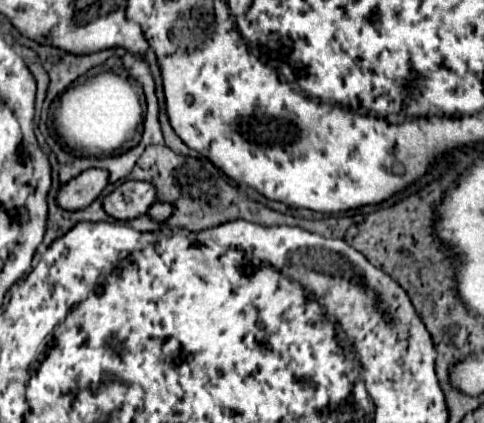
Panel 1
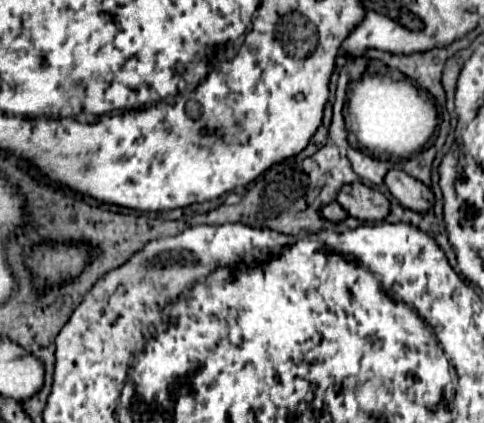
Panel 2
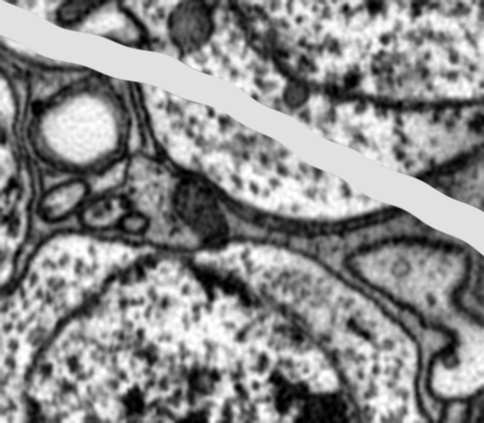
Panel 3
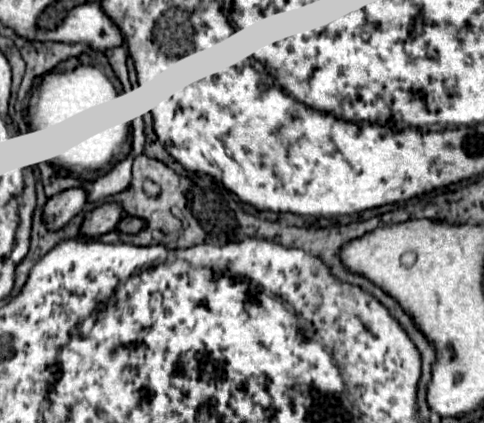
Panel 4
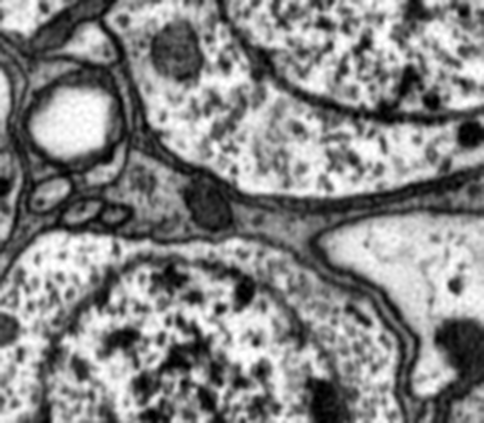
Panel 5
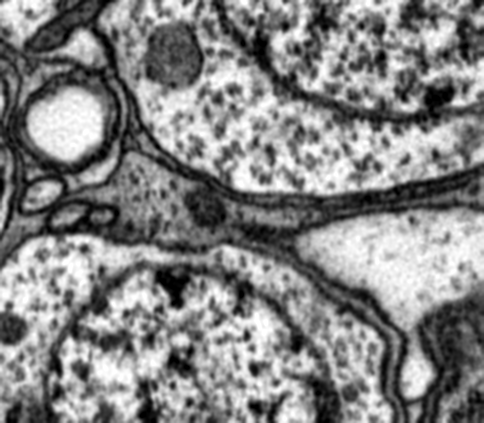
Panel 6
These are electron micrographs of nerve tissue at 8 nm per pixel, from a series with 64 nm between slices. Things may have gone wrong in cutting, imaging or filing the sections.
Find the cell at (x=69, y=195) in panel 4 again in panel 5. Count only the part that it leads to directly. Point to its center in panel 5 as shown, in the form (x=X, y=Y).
(x=46, y=197)

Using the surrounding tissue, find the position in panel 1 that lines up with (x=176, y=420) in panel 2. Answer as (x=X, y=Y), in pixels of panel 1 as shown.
(x=307, y=420)

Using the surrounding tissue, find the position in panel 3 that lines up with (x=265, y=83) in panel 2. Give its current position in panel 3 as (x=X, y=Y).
(x=225, y=70)

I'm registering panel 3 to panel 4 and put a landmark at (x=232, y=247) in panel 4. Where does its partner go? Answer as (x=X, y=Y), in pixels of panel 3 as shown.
(x=220, y=252)

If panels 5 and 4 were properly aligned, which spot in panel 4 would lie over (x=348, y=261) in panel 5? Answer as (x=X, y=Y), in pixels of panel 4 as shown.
(x=352, y=270)

